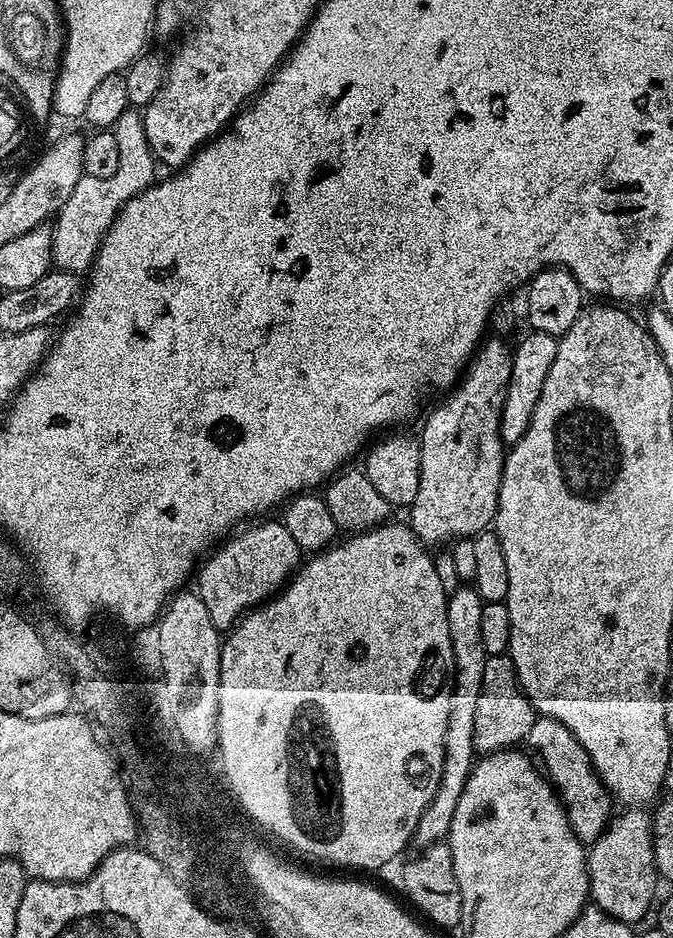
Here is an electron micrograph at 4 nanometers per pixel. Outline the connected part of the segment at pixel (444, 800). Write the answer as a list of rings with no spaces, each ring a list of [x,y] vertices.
[[[456,586],[460,588],[451,589],[448,605],[446,606],[446,626],[449,627],[450,646],[452,647],[452,697],[450,698],[450,716],[446,718],[444,738],[444,761],[442,762],[440,785],[434,794],[432,801],[422,814],[416,833],[415,843],[427,846],[443,841],[450,830],[450,822],[454,822],[454,809],[458,806],[458,798],[466,786],[466,778],[472,772],[474,757],[477,755],[476,747],[472,741],[474,734],[474,710],[478,706],[478,690],[482,690],[482,670],[486,666],[489,655],[482,646],[482,610],[484,604],[477,594],[475,587]]]

